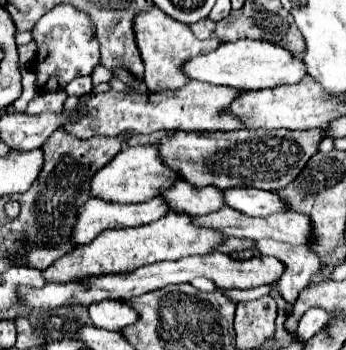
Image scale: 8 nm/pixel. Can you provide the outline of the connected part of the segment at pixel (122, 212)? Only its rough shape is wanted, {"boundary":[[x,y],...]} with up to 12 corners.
{"boundary":[[89,199],[77,211],[73,245],[107,229],[141,227],[167,215],[145,203]]}

